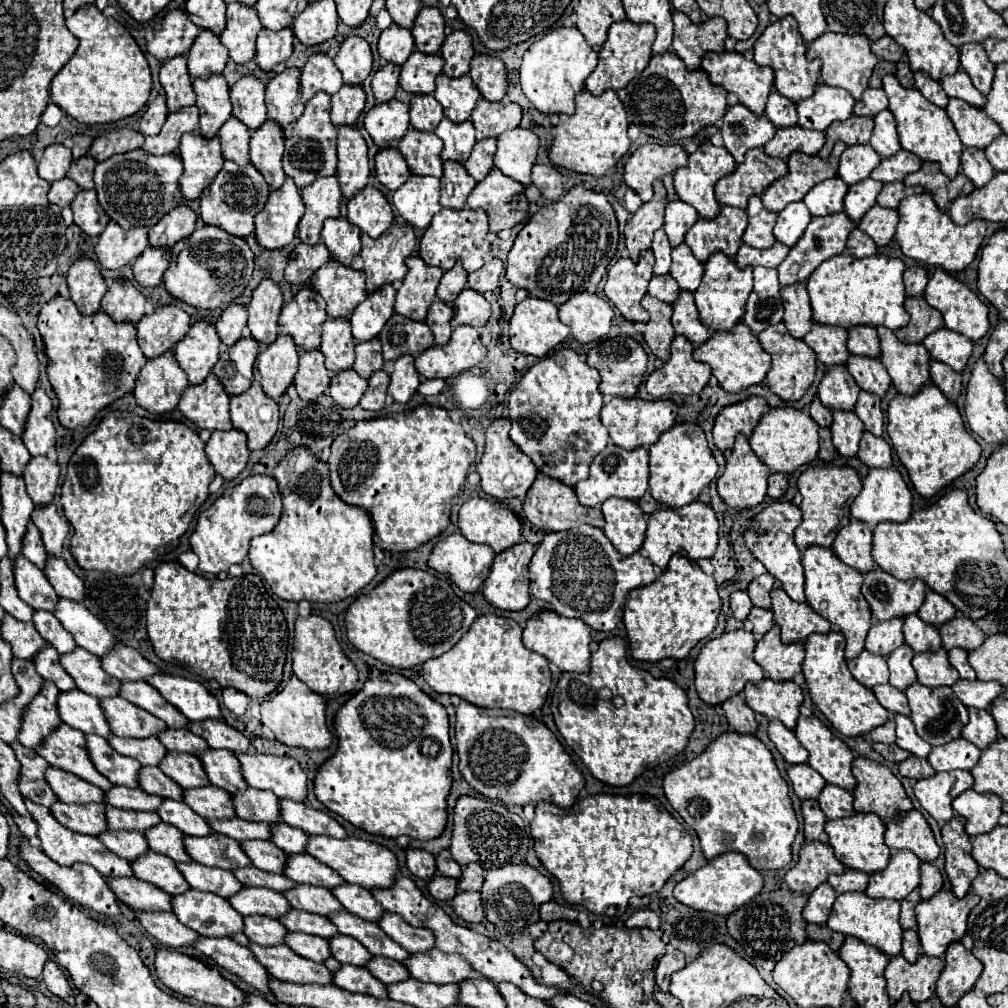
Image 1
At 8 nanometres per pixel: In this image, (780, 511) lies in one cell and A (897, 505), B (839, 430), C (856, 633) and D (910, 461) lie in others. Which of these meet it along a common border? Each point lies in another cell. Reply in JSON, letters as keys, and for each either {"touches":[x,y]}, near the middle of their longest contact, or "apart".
{"A":"apart","B":"apart","C":{"touches":[804,576]},"D":"apart"}

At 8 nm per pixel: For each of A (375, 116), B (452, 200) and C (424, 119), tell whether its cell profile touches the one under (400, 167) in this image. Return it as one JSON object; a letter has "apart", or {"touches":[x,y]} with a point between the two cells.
{"A":{"touches":[388,148]},"B":"apart","C":"apart"}

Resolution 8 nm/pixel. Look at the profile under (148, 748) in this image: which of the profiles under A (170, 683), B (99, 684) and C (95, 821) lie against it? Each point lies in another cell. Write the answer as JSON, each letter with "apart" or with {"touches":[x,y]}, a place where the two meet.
{"A":"apart","B":"apart","C":"apart"}

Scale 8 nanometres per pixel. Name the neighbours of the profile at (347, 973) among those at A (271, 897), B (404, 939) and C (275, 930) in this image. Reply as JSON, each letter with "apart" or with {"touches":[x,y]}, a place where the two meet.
{"A":"apart","B":"apart","C":"apart"}

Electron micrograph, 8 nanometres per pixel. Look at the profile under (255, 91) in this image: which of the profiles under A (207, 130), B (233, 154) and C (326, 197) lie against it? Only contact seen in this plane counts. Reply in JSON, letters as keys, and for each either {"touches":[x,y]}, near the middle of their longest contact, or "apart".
{"A":{"touches":[230,102]},"B":{"touches":[241,123]},"C":"apart"}

